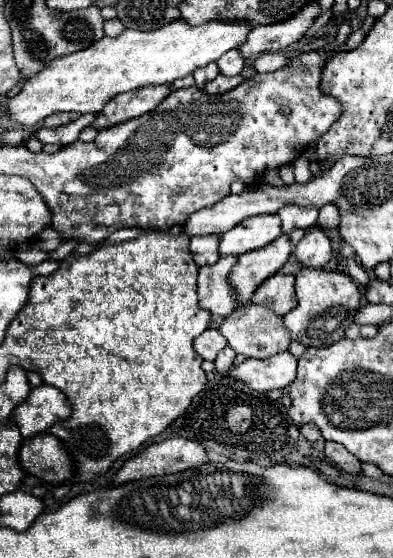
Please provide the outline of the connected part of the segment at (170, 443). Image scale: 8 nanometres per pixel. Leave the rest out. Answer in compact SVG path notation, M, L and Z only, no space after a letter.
M176 436L166 438L164 442L152 444L142 454L132 456L114 476L114 482L124 484L132 480L152 478L152 476L164 476L164 474L176 474L190 468L198 468L202 464L208 464L208 454L204 450L204 444L192 438Z

